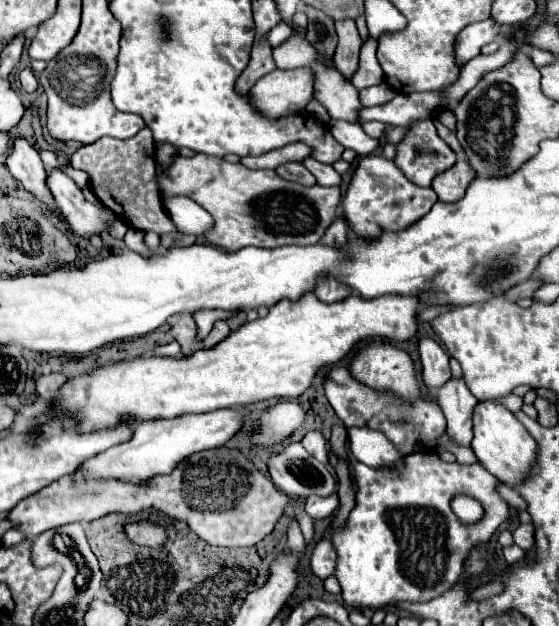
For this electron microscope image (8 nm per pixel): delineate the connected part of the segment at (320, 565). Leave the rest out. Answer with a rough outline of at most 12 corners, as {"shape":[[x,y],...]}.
{"shape":[[331,540],[317,542],[309,564],[325,580],[335,568]]}

